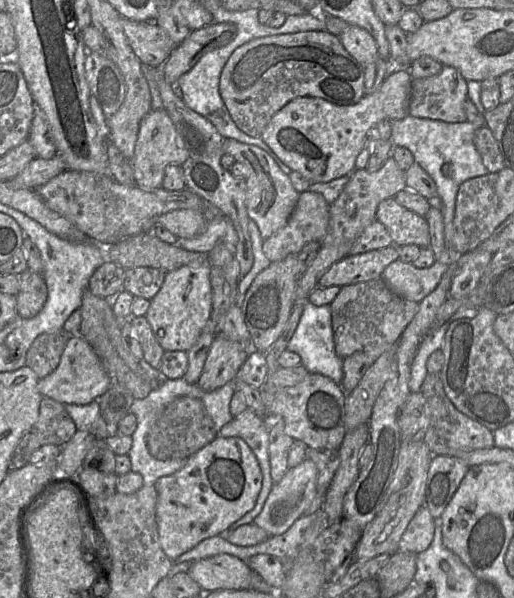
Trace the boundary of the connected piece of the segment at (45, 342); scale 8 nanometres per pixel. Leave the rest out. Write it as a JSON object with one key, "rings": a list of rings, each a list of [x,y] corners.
{"rings":[[[63,328],[39,335],[27,352],[25,366],[32,369],[39,379],[46,377],[57,368],[62,352],[71,336]]]}

